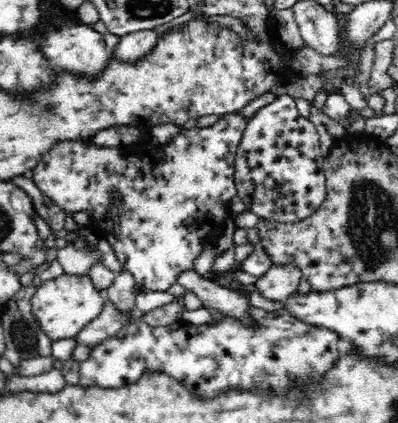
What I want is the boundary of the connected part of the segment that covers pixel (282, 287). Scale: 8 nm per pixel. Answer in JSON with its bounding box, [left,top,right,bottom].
[254,264,301,301]

